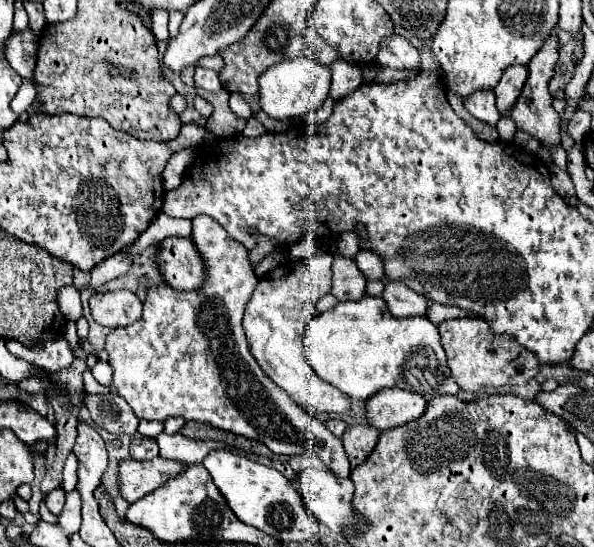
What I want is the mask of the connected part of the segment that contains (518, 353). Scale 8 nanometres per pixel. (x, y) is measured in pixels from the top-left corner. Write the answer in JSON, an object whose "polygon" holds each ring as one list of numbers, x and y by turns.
{"polygon":[[482,318,446,320,438,326,444,350,448,354,448,366,464,390,476,392,482,386,510,386,526,384,540,372,540,360,526,350,510,334,494,334]]}

